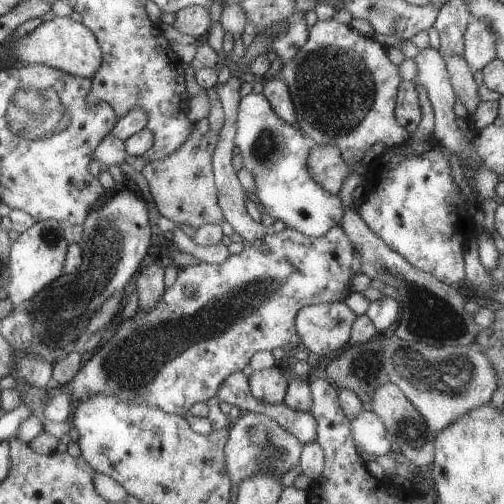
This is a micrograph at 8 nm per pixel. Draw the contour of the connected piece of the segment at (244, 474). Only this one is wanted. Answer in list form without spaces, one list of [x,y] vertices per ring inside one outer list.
[[[243,412],[234,421],[226,442],[226,468],[236,486],[246,478],[266,474],[282,478],[300,462],[303,445],[286,428],[261,413]]]

